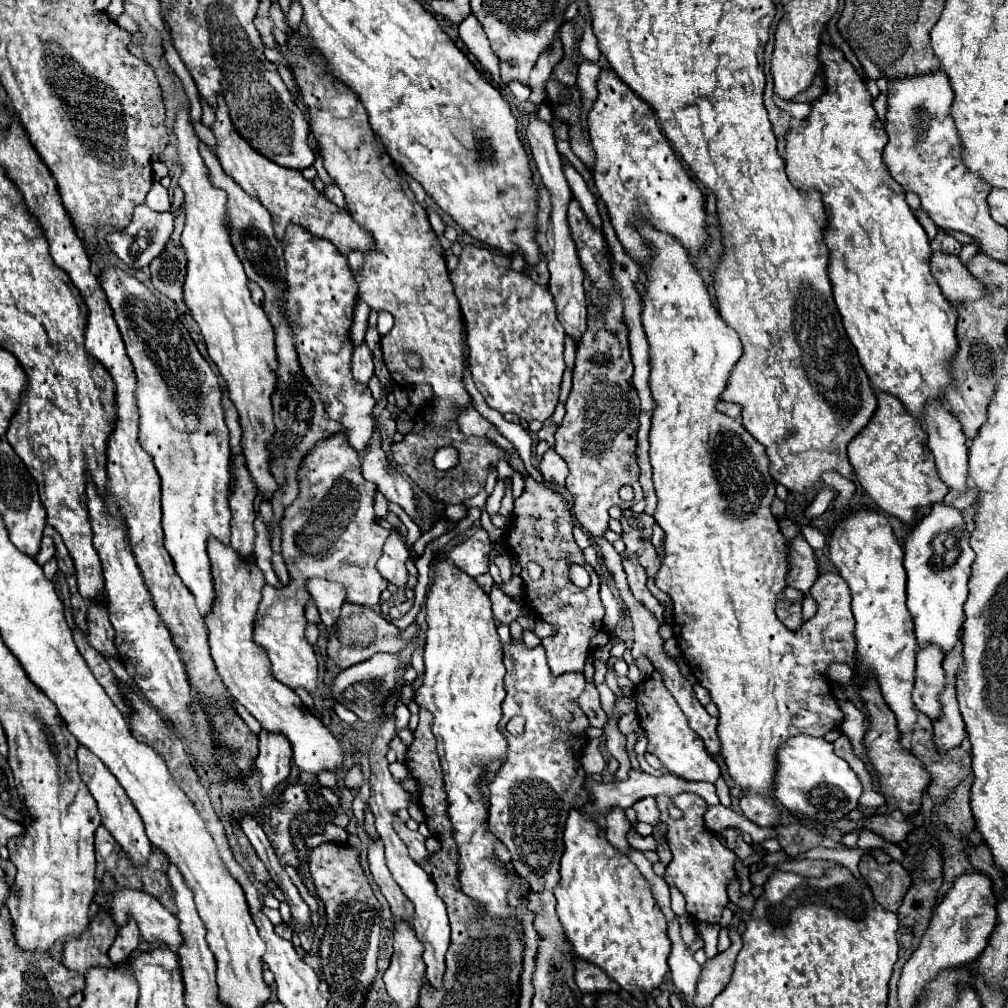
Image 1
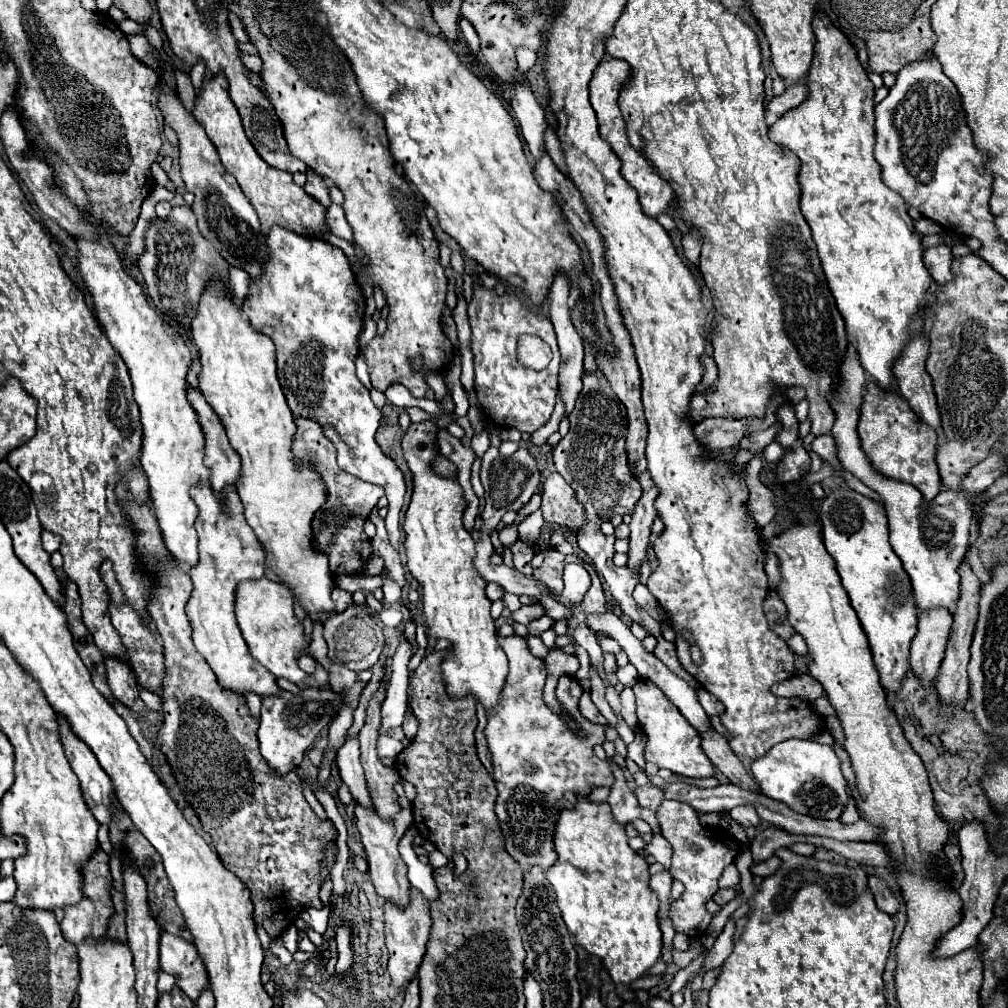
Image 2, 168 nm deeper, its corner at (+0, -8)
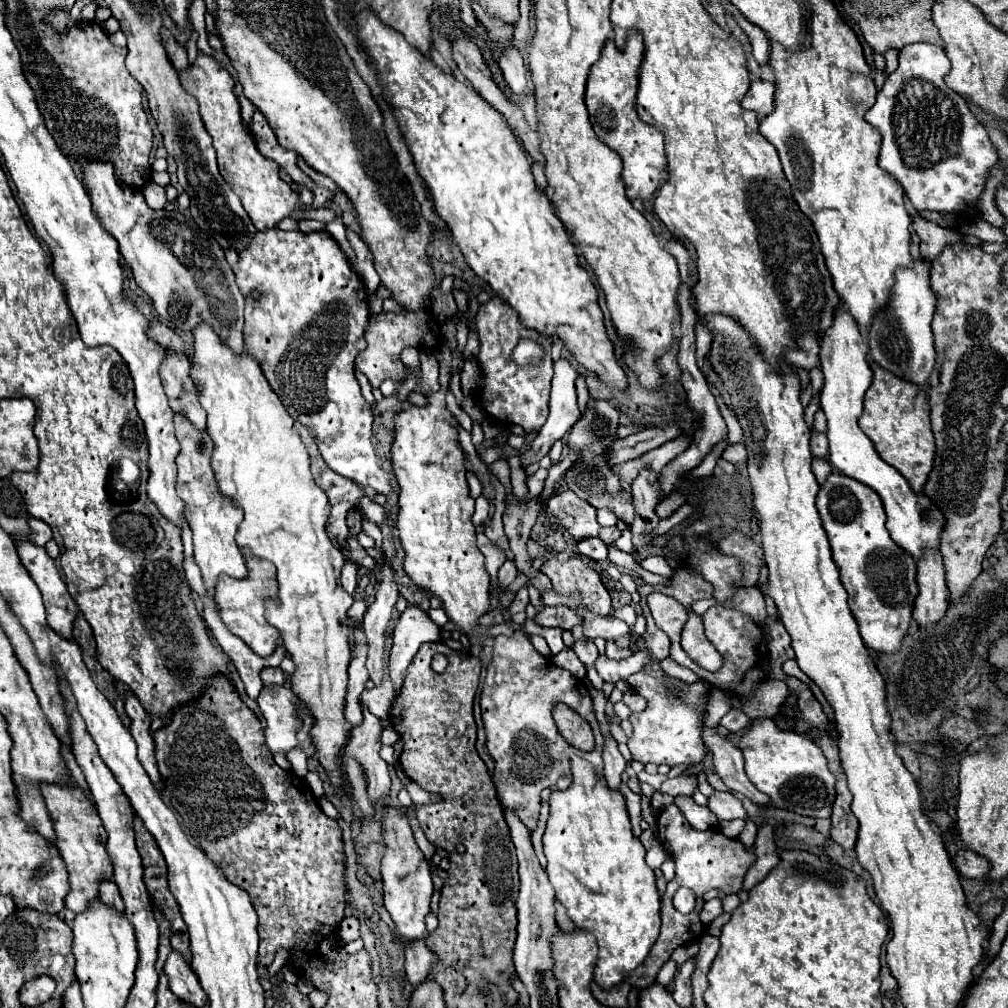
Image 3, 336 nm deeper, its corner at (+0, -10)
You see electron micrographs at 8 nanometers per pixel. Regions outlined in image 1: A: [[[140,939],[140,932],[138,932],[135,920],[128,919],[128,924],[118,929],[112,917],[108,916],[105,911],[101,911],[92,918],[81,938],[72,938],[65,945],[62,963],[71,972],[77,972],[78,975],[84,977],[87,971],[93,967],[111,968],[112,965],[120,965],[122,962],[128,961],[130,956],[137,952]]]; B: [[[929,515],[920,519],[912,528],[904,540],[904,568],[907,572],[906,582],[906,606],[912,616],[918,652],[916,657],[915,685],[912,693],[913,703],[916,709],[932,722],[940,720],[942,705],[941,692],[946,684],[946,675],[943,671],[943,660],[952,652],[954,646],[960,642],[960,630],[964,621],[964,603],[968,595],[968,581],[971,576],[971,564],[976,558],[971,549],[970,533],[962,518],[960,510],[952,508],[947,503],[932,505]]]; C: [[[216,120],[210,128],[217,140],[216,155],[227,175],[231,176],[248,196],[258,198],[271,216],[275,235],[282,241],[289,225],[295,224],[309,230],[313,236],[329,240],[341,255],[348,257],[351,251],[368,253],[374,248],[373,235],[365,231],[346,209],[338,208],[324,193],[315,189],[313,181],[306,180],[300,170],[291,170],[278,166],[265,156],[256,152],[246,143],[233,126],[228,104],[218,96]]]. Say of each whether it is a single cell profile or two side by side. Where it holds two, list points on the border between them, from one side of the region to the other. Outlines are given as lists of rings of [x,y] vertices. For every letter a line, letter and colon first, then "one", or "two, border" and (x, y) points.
A: two, border (118, 929), (106, 951), (108, 958), (113, 964)
B: two, border (918, 649), (933, 644), (940, 649), (944, 656)
C: one

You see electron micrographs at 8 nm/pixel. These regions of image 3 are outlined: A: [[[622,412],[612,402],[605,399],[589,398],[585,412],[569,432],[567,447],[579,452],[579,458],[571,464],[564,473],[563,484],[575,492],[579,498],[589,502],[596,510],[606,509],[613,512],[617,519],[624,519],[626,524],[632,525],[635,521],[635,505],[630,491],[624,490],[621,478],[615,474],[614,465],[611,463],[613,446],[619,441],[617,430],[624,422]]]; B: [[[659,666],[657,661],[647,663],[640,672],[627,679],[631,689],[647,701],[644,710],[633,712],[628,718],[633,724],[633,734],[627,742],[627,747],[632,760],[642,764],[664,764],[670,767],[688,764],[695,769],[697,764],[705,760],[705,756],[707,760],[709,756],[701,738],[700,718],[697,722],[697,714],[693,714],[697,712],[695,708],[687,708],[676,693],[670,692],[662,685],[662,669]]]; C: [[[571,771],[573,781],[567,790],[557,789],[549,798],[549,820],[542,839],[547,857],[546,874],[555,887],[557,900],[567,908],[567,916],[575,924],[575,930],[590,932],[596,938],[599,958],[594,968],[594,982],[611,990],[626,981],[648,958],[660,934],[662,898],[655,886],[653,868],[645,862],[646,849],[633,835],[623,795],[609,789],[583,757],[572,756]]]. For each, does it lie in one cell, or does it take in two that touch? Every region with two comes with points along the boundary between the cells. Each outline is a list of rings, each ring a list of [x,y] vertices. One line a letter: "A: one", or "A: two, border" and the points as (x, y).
A: one
B: one
C: one

